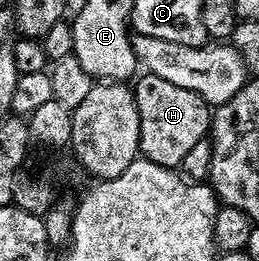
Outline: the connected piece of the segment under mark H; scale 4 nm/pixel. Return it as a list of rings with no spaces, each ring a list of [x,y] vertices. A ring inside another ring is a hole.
[[[149,73],[143,76],[143,79],[139,78],[132,87],[140,113],[138,149],[141,158],[156,165],[181,168],[184,156],[192,150],[196,141],[207,138],[212,108],[199,95],[192,93],[192,89],[180,89],[180,85],[172,85],[164,81],[164,77],[156,77]]]

